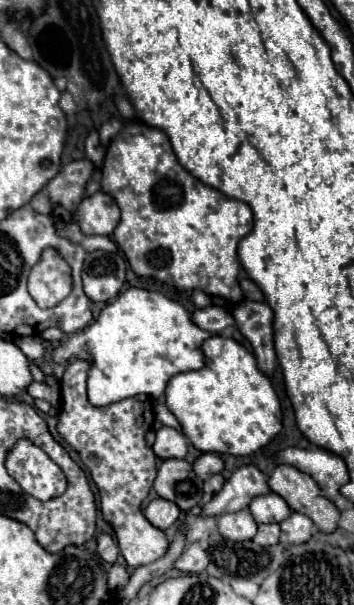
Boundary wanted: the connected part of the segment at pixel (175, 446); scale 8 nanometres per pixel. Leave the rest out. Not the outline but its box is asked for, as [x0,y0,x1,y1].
[152,427,188,459]

